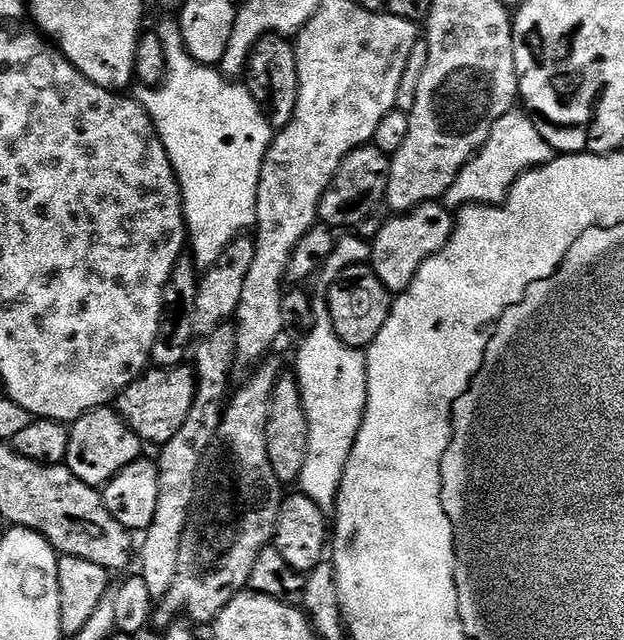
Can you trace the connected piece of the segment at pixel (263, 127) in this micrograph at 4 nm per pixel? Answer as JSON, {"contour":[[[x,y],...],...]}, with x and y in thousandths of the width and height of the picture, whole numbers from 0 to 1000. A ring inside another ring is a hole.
{"contour":[[[274,27],[274,30],[264,31],[261,38],[253,38],[252,47],[258,64],[264,70],[268,117],[255,134],[224,141],[226,145],[221,144],[220,153],[239,177],[239,183],[248,191],[248,200],[258,214],[258,227],[264,227],[264,239],[271,245],[274,263],[280,266],[280,273],[287,278],[287,302],[293,308],[293,342],[300,347],[304,403],[313,406],[314,417],[330,420],[348,414],[348,402],[354,402],[354,395],[361,395],[361,389],[370,378],[404,359],[412,339],[412,295],[418,277],[418,258],[425,252],[428,234],[434,230],[438,200],[433,189],[418,177],[418,170],[412,164],[409,153],[402,150],[402,144],[396,141],[388,128],[372,127],[356,111],[345,105],[330,105],[327,98],[317,98],[316,94],[306,89],[304,83],[296,77],[296,64],[287,44],[285,28]]]}

